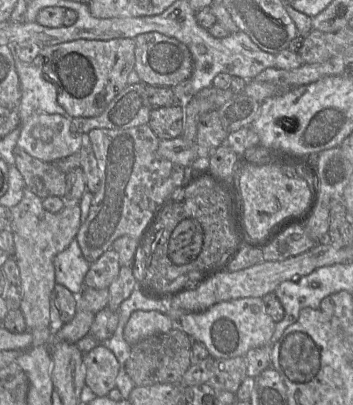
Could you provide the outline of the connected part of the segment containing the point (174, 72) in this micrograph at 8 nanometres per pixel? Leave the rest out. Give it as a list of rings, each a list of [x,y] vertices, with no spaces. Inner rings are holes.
[[[159,32],[143,33],[135,40],[135,71],[141,82],[150,86],[174,87],[189,79],[193,72],[193,58],[185,44]]]

